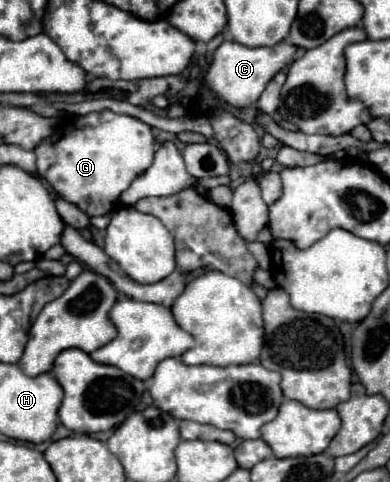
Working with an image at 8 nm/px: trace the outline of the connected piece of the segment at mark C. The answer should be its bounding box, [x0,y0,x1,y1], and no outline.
[206,40,296,106]

